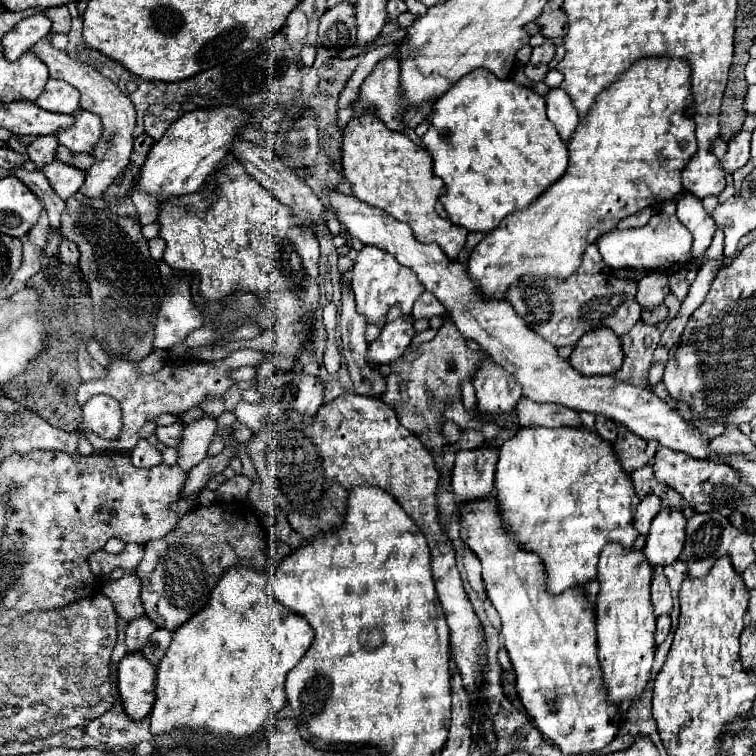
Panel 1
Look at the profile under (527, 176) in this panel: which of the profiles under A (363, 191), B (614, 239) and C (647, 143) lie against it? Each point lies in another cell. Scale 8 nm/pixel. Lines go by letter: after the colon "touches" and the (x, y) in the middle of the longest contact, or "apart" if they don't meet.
A: touches (433, 168)
B: apart
C: touches (540, 195)

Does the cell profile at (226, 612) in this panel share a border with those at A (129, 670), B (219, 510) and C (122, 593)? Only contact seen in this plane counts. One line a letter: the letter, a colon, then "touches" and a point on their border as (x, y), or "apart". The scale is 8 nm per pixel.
A: touches (153, 691)
B: touches (206, 603)
C: apart

